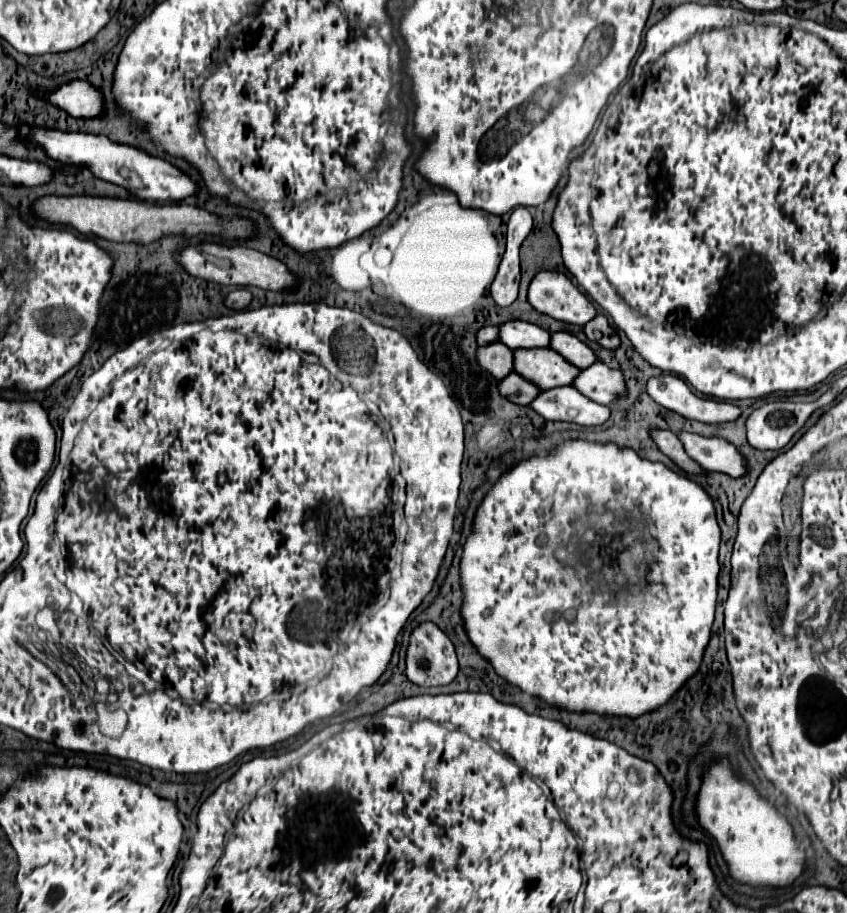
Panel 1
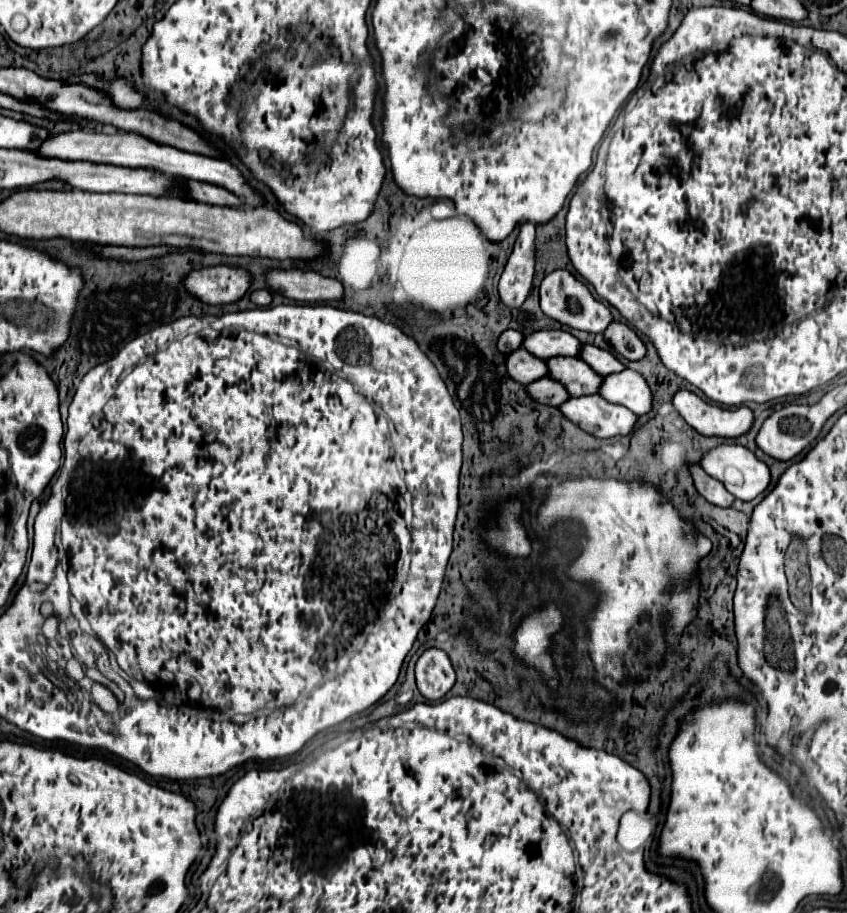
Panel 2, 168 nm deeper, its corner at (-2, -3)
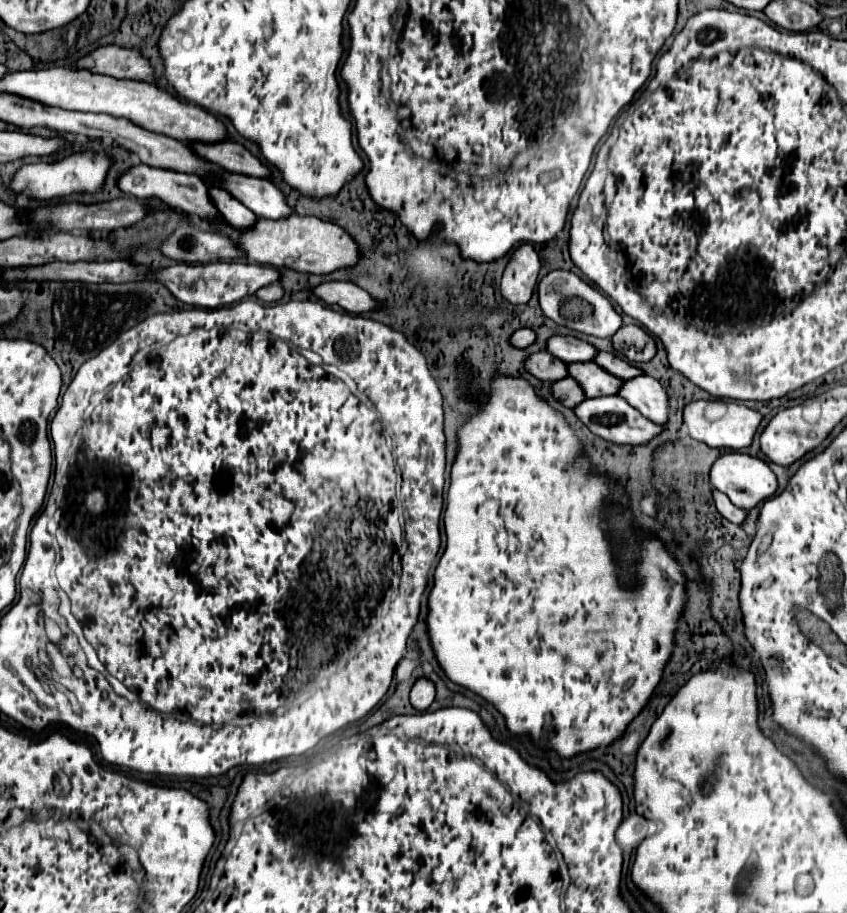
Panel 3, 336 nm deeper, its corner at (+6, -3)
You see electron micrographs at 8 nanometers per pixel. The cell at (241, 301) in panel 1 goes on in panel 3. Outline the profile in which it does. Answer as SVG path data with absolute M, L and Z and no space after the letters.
M273 283L273 285L265 285L261 287L257 293L257 299L263 301L263 303L275 303L283 297L283 287L279 283Z

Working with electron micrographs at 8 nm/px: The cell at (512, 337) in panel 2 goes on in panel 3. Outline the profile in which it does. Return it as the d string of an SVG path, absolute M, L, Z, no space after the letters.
M519 329L509 339L509 343L513 343L513 347L517 347L517 349L525 349L533 341L535 341L535 331L531 331L531 329Z

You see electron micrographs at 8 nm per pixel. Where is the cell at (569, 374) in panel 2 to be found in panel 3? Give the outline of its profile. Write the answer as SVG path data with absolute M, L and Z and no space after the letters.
M585 361L585 363L569 363L569 375L577 379L579 387L585 391L585 397L603 397L615 395L621 387L621 379L607 373L599 365Z

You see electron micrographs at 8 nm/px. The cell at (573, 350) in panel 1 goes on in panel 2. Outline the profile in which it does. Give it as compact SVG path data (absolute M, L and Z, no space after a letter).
M583 345L581 359L585 359L585 363L589 363L599 375L611 375L625 369L625 365L613 353L599 349L595 345Z

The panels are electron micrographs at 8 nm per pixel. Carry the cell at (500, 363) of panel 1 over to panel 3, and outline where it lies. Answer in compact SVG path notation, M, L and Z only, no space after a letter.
M533 353L525 359L525 371L539 381L557 381L567 377L567 363L555 359L549 353Z

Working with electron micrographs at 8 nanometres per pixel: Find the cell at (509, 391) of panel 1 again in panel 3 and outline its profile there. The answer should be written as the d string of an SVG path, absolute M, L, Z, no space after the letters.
M571 377L553 381L551 383L551 391L553 391L553 397L557 401L561 401L565 407L575 407L575 405L579 405L585 399L583 389Z

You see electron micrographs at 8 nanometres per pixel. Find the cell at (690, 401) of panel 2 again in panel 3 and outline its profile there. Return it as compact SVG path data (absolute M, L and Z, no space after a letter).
M691 401L683 407L683 425L687 427L689 435L697 441L707 443L709 447L729 447L729 449L749 447L761 419L763 415L759 411L753 411L741 403Z

